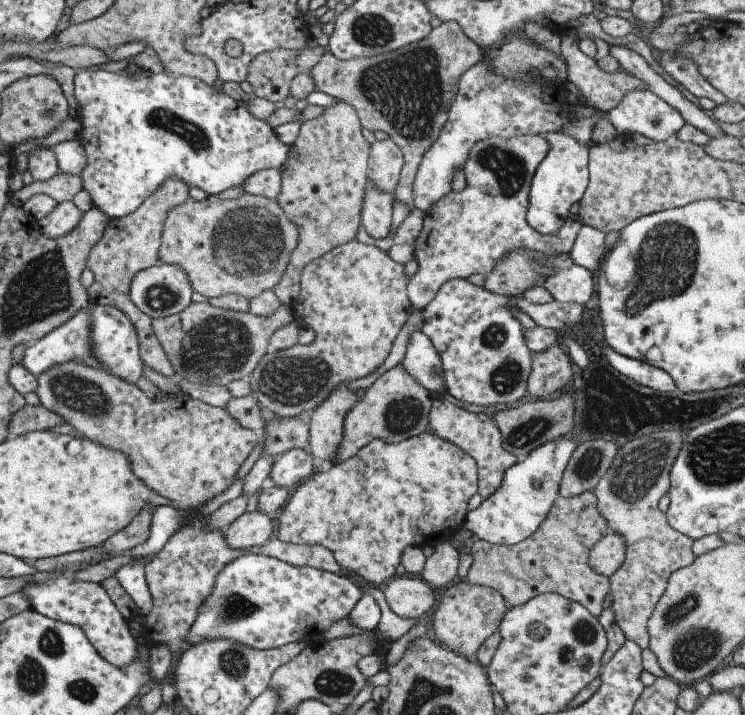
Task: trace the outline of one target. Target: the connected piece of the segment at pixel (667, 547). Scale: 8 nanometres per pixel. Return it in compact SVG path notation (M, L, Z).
M669 430L653 432L623 444L609 470L593 488L597 511L605 518L609 531L619 534L625 542L623 564L608 577L609 608L624 638L635 642L639 649L647 648L647 618L651 617L659 596L663 594L669 574L688 566L695 558L690 550L693 540L671 529L665 513L661 513L657 506L659 498L670 488L668 475L683 439L681 432Z

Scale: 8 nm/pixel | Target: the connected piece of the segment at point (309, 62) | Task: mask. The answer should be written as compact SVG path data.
M326 46L305 48L304 50L276 49L255 56L247 66L246 81L251 86L251 97L262 98L272 103L285 100L288 97L293 78L297 74L308 72L319 62L319 58L325 51L328 51Z

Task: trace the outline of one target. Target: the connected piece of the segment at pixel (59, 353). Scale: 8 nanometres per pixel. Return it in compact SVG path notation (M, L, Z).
M91 305L81 306L81 310L77 310L67 322L59 324L57 328L49 330L45 336L26 346L25 353L21 356L20 366L23 366L32 376L37 377L41 372L51 370L57 364L65 364L65 362L73 360L75 364L85 364L85 366L91 366L91 368L97 368L97 370L103 370L103 372L108 373L109 370L105 370L101 366L101 362L91 352L91 340L89 340L89 332L91 332L89 330L89 318L91 318L91 312L89 312L89 308L91 308Z

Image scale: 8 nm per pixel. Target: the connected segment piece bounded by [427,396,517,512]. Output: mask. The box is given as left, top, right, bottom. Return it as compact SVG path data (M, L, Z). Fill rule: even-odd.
M433 396L428 420L427 429L430 432L439 438L443 438L443 440L447 440L447 442L451 442L473 458L477 472L477 493L469 498L467 512L475 510L487 496L491 496L501 486L505 470L517 462L515 456L503 450L499 430L493 420L487 418L485 414L467 412L463 408L451 405L449 402Z

